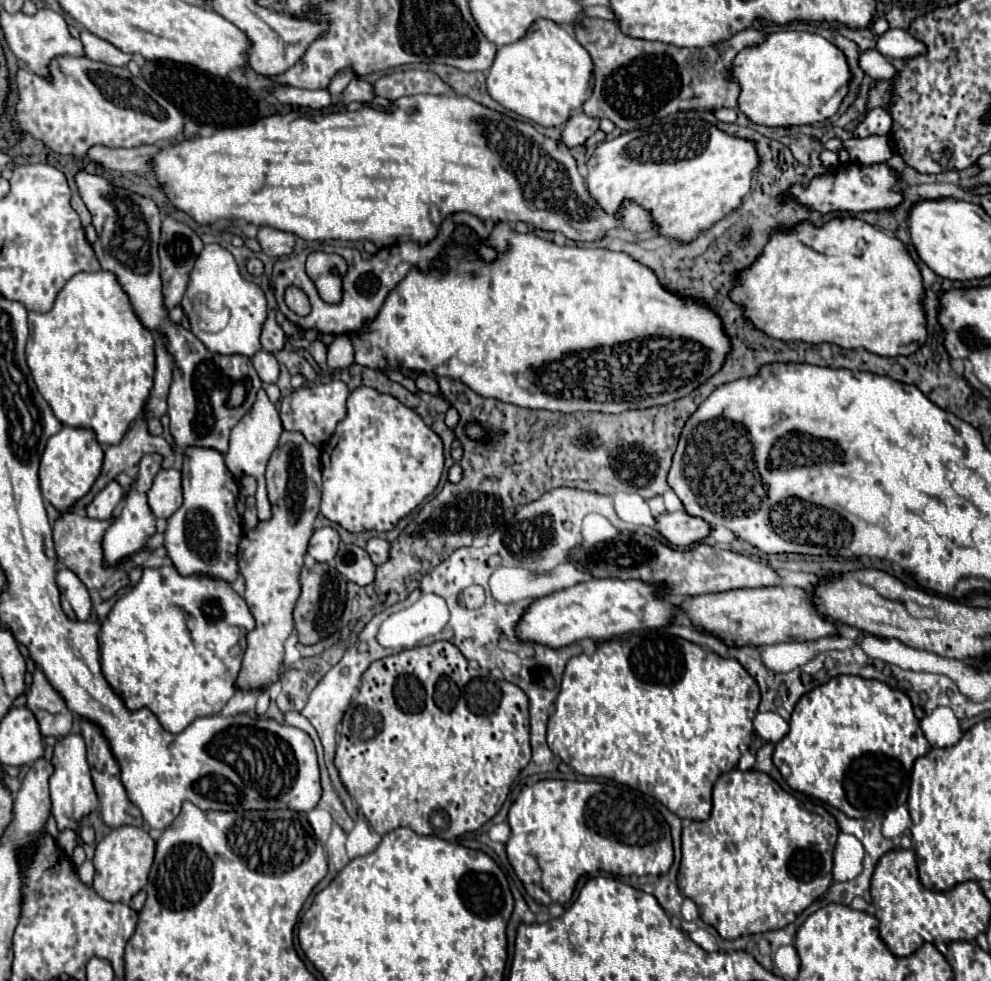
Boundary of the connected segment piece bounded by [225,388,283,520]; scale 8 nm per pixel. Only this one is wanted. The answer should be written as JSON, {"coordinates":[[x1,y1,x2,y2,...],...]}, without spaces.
{"coordinates":[[263,388,257,392,257,400,251,406,251,410,231,430,231,440,229,440,229,450,225,454,225,464,233,472,233,476,241,478,243,474,247,474,247,476,253,476,257,480,255,498,257,498,259,520,267,520,271,516,271,502,269,502,267,490,265,490,265,466,267,466,267,460,269,460,271,452,275,450,275,446,279,442,281,432,283,432,283,424,281,424,281,418,279,418,279,410,269,402]]}

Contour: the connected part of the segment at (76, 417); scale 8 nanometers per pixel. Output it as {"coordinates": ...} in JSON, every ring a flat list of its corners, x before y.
{"coordinates":[[103,270,79,272,57,294,55,304,49,312,39,314,30,311,28,321,30,337,27,342,27,364,39,392,43,394,43,398,47,398,55,416,65,426,95,430,97,440,103,446,119,444,129,424,137,420,137,416,143,412,143,406,153,388,155,338,139,322,117,278,111,272]]}

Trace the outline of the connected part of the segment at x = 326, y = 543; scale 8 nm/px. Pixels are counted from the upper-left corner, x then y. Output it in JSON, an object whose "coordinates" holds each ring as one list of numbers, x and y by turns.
{"coordinates":[[323,526,323,528,313,530,307,554,311,554,317,562,331,562,337,554,337,546,339,546,337,530]]}

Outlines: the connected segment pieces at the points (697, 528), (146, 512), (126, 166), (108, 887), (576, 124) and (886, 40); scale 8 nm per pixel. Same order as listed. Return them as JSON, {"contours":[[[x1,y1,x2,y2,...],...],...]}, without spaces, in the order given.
{"contours":[[[685,510,673,512,673,514,663,514,657,516,657,526,655,526,671,544,675,546,691,546,695,542,701,542,703,538,709,536,711,526,699,516,691,516]],[[147,454,139,462,139,474,123,502,123,508,103,538,103,554,105,554,107,566,115,566,115,564,119,564,119,560,129,558,129,554,141,552,147,544,147,538,155,532,155,516,151,514,151,508,147,506,147,490,151,488,155,474,161,470,161,462,163,462,163,456,159,456,159,454]],[[91,146,87,150,87,160,95,162,109,170,141,174,149,172,149,158,159,152,157,146,139,146,139,148,107,148,107,146]],[[121,826,111,830,95,848,93,864,95,864,95,878,93,888,95,892,111,902,129,904,131,898,147,884,147,874,155,856,155,840,149,836,147,830,137,826]],[[573,112,561,128,561,142,569,148,581,146,589,136,595,134,595,130,599,130,597,118,587,118,583,112]],[[891,28,877,38,875,48,883,56,889,56,895,60,907,60,923,54,925,50,925,46,919,40,915,40,907,30,891,30]]]}

